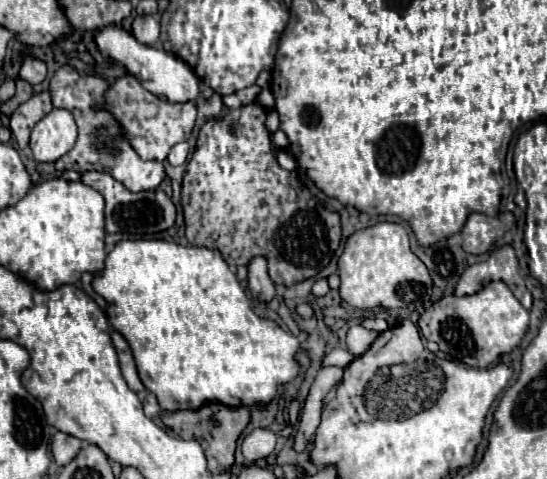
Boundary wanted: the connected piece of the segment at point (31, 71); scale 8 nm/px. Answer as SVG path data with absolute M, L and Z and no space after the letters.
M26 59L20 67L20 77L30 85L38 85L46 79L46 65L38 59Z

